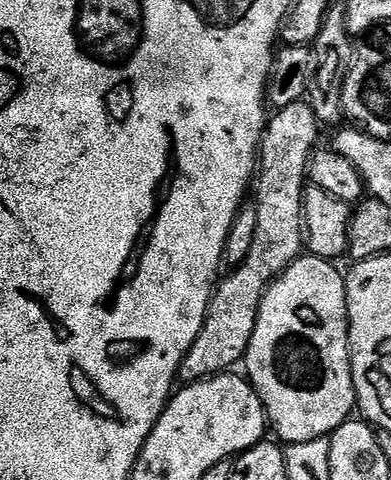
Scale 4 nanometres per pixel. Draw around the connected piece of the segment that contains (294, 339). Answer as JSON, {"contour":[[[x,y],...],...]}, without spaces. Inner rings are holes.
{"contour":[[[309,253],[303,254],[295,263],[288,265],[288,269],[283,275],[271,283],[266,295],[260,305],[260,313],[256,317],[256,329],[252,333],[252,341],[249,349],[246,350],[244,360],[245,378],[249,379],[254,386],[254,391],[260,397],[260,401],[266,410],[266,418],[279,440],[283,444],[303,443],[304,441],[316,441],[324,439],[334,434],[336,428],[344,425],[356,411],[356,400],[354,398],[354,378],[352,377],[352,365],[350,364],[350,314],[346,308],[346,281],[343,272],[338,272],[333,262],[328,259],[321,259]]]}

